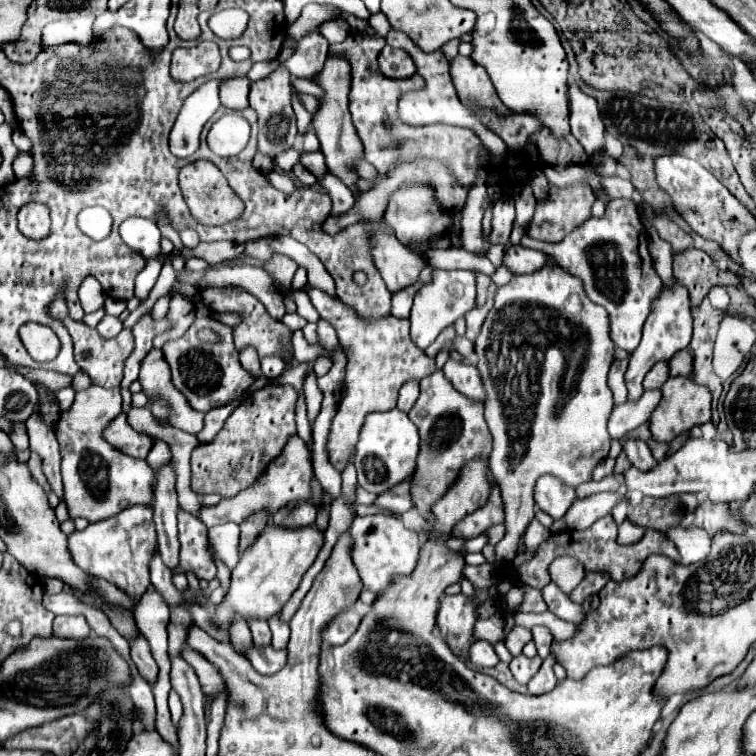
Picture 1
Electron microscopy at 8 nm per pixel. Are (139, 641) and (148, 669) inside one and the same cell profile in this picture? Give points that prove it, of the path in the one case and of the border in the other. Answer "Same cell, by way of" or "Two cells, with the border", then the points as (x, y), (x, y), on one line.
Same cell, by way of (143, 655)

